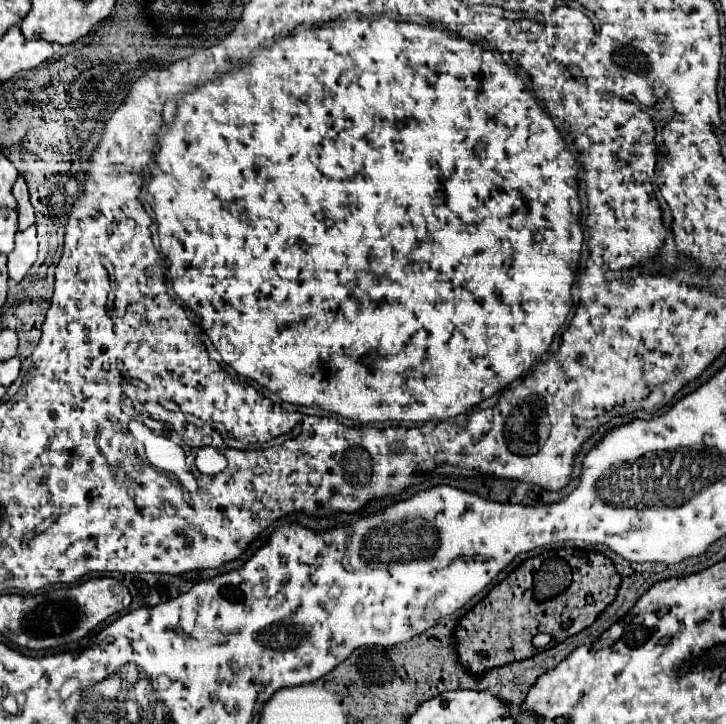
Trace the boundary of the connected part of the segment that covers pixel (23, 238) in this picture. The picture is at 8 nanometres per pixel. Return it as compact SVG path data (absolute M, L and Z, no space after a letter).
M31 225L25 231L17 231L15 235L15 249L9 255L9 277L19 283L31 265L37 259L37 237L35 227Z

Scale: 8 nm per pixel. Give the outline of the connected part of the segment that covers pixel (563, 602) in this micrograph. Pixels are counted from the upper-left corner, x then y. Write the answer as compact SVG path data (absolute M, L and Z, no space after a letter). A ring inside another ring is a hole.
M559 547L559 549L545 551L537 557L531 557L523 561L505 581L493 587L489 595L459 621L455 631L459 661L465 667L469 667L471 673L483 673L499 665L529 659L537 653L537 649L531 643L537 633L551 635L553 645L565 641L565 635L573 637L581 633L583 629L595 623L595 619L607 609L611 601L615 601L619 585L621 585L621 575L617 573L613 561L605 557L603 553L597 553L591 549Z

